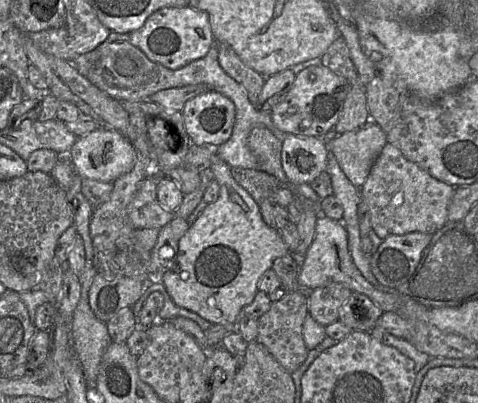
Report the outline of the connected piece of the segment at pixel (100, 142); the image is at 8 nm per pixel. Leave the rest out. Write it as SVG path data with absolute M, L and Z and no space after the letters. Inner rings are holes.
M98 128L78 137L68 153L68 157L79 177L102 182L113 182L133 168L135 148L128 138L120 132L111 128Z

